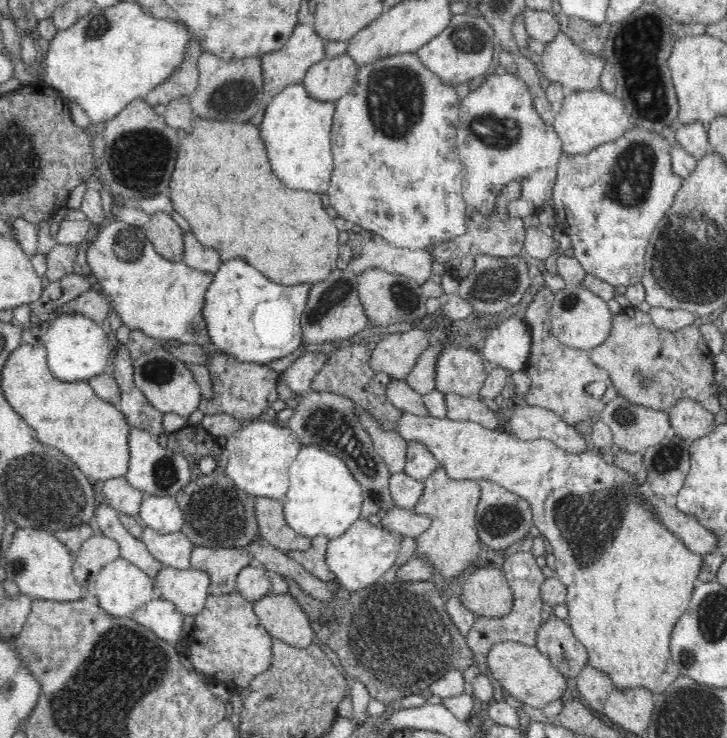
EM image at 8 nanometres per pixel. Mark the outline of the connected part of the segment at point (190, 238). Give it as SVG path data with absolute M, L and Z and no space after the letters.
M189 231L184 232L184 256L182 262L196 269L206 273L218 272L218 268L223 263L220 259L220 253L216 249L200 244L196 236Z

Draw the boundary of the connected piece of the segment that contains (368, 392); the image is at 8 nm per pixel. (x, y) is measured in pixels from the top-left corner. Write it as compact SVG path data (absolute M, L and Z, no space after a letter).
M365 342L362 344L344 343L340 349L336 349L328 356L322 370L312 379L310 389L316 390L316 392L328 391L345 396L358 406L364 407L372 417L376 417L382 427L394 431L399 426L403 410L396 408L386 400L386 386L392 381L392 377L382 371L372 369L370 356L372 356L372 350L367 347Z

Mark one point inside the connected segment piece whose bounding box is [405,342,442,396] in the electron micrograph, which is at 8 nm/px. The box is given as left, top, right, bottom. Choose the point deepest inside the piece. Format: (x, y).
(422, 379)

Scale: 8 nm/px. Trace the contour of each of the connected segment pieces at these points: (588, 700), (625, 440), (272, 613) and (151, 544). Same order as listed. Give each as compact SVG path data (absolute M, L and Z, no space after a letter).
M588 664L575 679L578 699L589 709L602 712L608 696L615 689L610 675Z
M616 396L604 405L600 415L601 421L612 430L612 435L614 435L612 449L617 452L642 453L649 447L656 446L674 435L667 411L632 403L626 397Z
M270 592L252 603L252 607L271 637L297 649L311 644L314 629L308 615L292 595Z
M146 527L139 538L153 558L163 566L177 570L191 569L191 555L194 544L182 532L160 534Z

